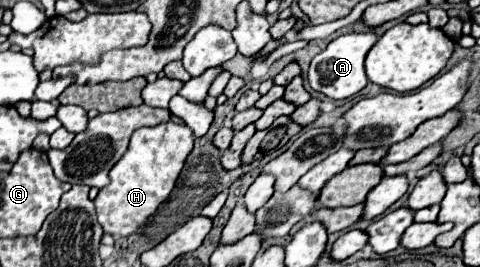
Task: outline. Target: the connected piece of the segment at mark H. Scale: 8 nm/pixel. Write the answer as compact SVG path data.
M172 120L152 128L140 128L132 134L128 150L110 170L110 184L102 188L94 200L98 222L106 234L128 236L158 210L158 206L170 196L192 144L192 130L186 124L176 124Z

